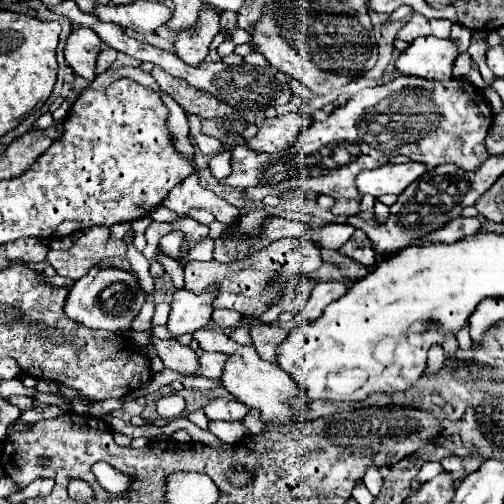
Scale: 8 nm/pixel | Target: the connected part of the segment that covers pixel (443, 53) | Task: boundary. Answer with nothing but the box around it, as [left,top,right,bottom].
[395,37,459,81]

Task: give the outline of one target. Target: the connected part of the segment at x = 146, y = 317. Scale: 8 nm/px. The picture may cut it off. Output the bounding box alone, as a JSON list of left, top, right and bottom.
[131,299,155,331]

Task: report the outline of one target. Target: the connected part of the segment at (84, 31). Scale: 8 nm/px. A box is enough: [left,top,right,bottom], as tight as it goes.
[65,27,101,81]

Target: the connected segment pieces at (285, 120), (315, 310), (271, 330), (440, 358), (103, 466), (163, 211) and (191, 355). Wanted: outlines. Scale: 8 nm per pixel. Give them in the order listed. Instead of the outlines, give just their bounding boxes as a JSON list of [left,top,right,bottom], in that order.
[[247,113,313,153],[299,283,349,323],[251,323,287,363],[426,345,445,375],[93,463,131,495],[151,206,177,223],[153,339,199,377]]

